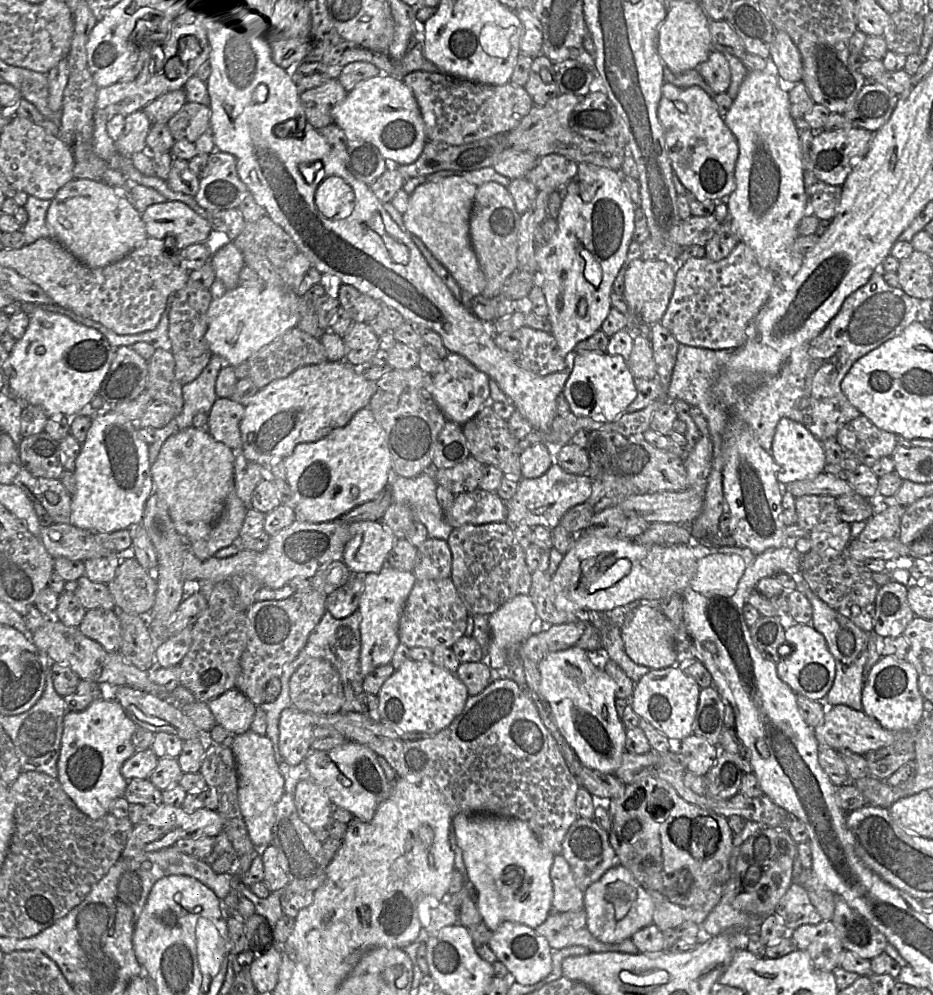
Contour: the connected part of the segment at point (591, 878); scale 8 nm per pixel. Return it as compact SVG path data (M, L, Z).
M579 817L570 826L562 843L562 855L570 866L577 886L583 892L607 870L617 865L617 856L610 844L609 834L594 819Z

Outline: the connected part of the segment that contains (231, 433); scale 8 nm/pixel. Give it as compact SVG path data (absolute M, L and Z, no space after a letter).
M217 398L208 417L208 432L217 441L224 443L235 452L242 447L240 423L245 406L230 398Z

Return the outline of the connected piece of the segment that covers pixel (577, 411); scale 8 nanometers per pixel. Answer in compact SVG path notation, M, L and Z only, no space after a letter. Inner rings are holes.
M580 351L573 355L573 368L563 394L575 416L589 417L598 422L613 422L626 412L637 396L627 361L620 355L607 352Z

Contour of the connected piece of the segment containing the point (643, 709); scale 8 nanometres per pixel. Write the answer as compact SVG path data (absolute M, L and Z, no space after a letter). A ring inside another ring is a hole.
M678 666L651 669L634 687L631 705L634 711L673 742L680 742L693 733L701 687Z

